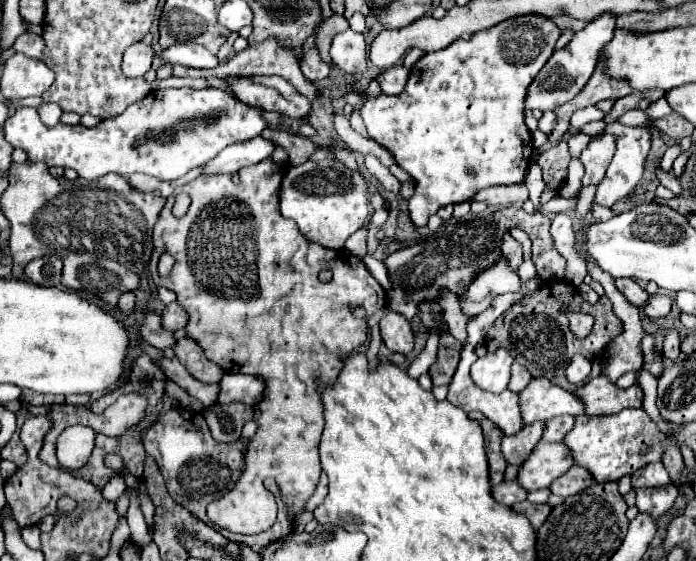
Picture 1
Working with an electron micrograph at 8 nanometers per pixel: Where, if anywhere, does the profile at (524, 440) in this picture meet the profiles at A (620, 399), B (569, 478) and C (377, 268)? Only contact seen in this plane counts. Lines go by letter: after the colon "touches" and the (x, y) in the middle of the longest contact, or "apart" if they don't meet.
A: apart
B: apart
C: apart

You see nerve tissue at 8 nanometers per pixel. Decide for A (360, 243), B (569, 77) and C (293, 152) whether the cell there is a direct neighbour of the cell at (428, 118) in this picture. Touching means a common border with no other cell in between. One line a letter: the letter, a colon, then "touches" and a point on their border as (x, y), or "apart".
A: apart
B: touches (534, 78)
C: apart

